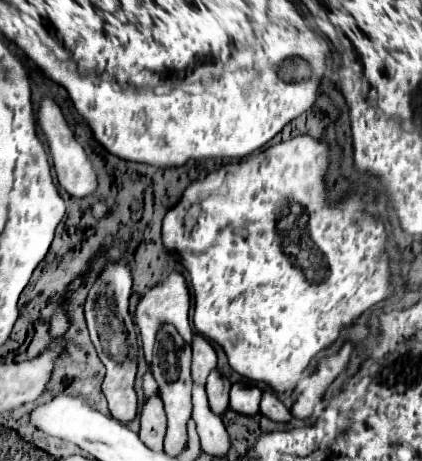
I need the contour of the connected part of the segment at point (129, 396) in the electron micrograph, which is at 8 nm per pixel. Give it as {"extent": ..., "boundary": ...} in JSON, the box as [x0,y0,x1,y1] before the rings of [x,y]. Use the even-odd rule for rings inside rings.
{"extent":[85,262,137,422],"boundary":[[[109,262],[97,282],[91,286],[87,302],[85,302],[85,318],[91,332],[91,340],[97,348],[101,362],[107,368],[107,376],[103,380],[103,394],[107,396],[111,416],[119,422],[131,422],[137,416],[137,326],[129,314],[129,296],[131,296],[131,274],[127,262]]]}

